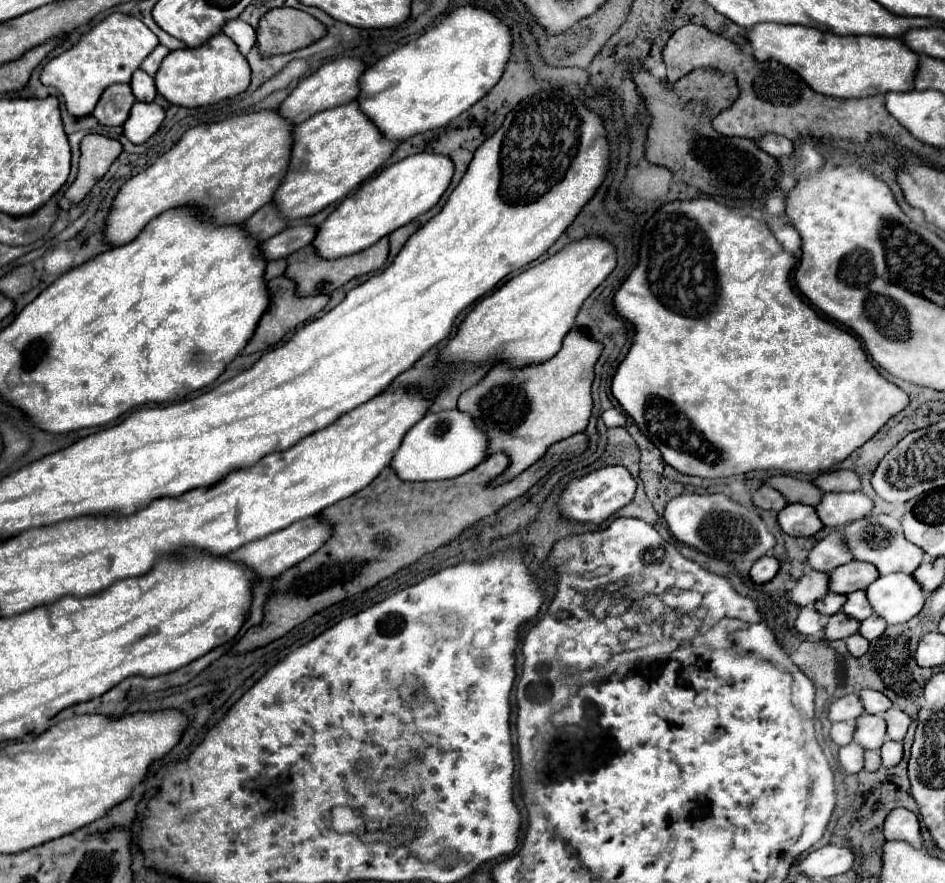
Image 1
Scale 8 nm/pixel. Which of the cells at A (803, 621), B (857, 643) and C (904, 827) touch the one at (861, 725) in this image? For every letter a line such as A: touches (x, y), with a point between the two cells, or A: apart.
A: apart
B: apart
C: apart

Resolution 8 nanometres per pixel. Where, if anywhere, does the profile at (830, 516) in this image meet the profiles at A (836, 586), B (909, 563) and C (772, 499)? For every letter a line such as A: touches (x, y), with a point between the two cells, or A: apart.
A: apart
B: touches (855, 520)
C: apart

